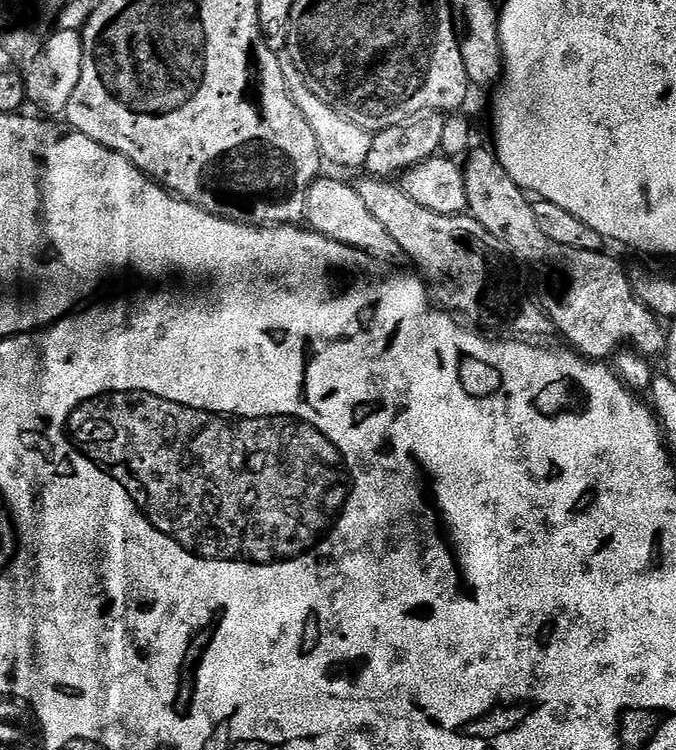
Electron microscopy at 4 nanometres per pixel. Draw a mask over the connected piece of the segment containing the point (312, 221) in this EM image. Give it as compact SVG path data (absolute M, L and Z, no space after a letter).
M327 174L321 175L310 186L306 194L304 220L311 231L334 242L342 242L346 246L356 248L369 257L381 256L382 259L388 260L391 256L401 255L398 242L394 242L394 238L390 238L386 230L382 230L382 222L378 222L378 218L370 214L366 202L362 202L362 194L358 194L356 187L351 183L343 184L340 180L331 180Z

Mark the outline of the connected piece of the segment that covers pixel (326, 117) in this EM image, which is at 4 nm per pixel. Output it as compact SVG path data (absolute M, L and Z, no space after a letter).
M284 49L277 53L279 65L282 69L283 78L286 80L287 88L291 97L294 98L295 105L302 110L303 116L314 130L318 138L321 157L328 163L336 164L342 168L361 169L366 158L370 156L370 149L373 145L373 133L358 127L352 123L339 109L332 105L322 102L313 91L310 90L306 76L300 69L297 57L293 55L291 49Z

